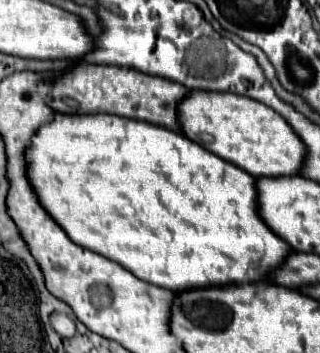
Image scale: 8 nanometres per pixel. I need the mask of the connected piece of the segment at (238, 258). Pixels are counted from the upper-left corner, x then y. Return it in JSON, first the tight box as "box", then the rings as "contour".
{"box":[25,114,291,292],"contour":[[[53,114],[49,122],[45,122],[37,132],[31,146],[25,150],[27,160],[27,180],[31,182],[31,188],[35,190],[39,204],[51,214],[55,222],[59,222],[65,230],[65,234],[77,244],[91,252],[97,252],[123,268],[127,268],[131,274],[139,276],[145,282],[151,282],[155,286],[181,292],[191,288],[205,288],[205,286],[223,286],[223,284],[235,284],[235,282],[259,282],[267,278],[267,272],[271,268],[277,268],[283,262],[283,256],[291,252],[291,248],[275,234],[269,232],[261,216],[257,214],[257,190],[255,190],[255,178],[241,168],[235,168],[235,164],[221,160],[219,156],[207,152],[203,146],[187,140],[183,134],[171,132],[167,128],[159,128],[147,122],[139,120],[127,120],[121,116],[111,114]]]}

